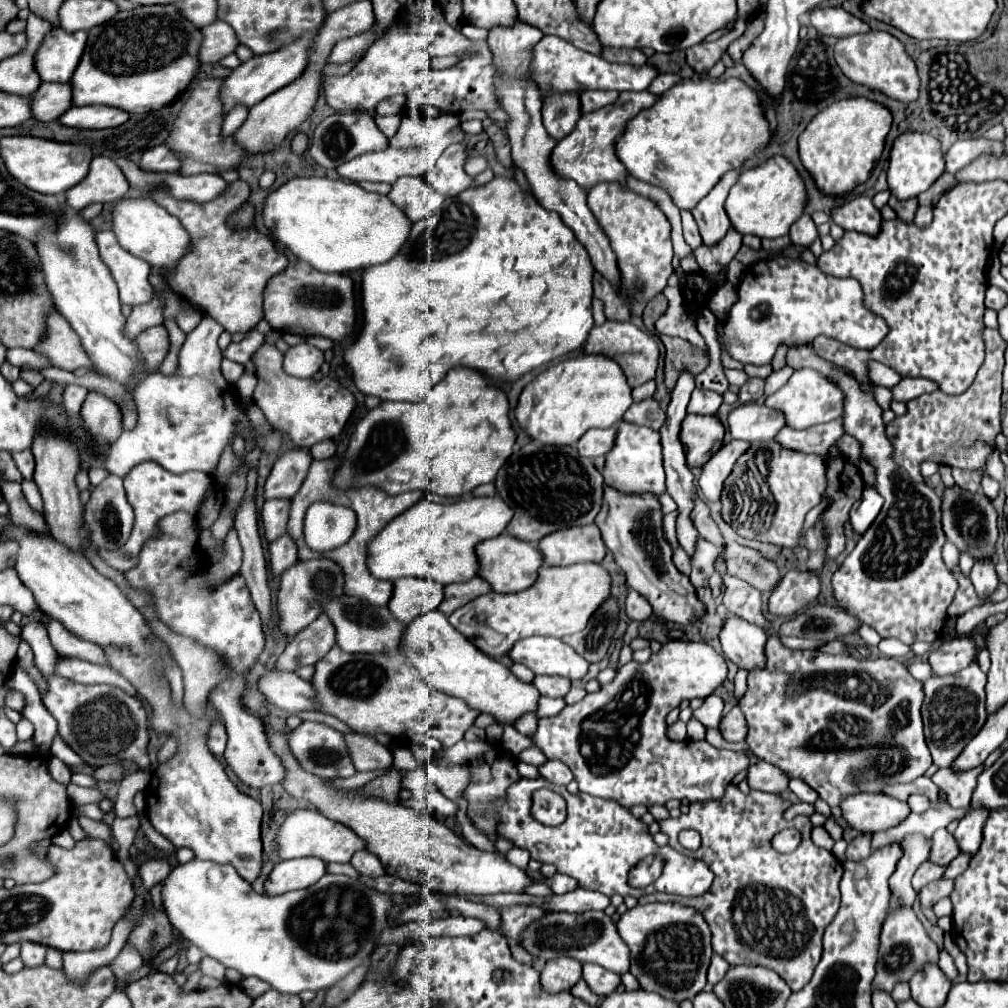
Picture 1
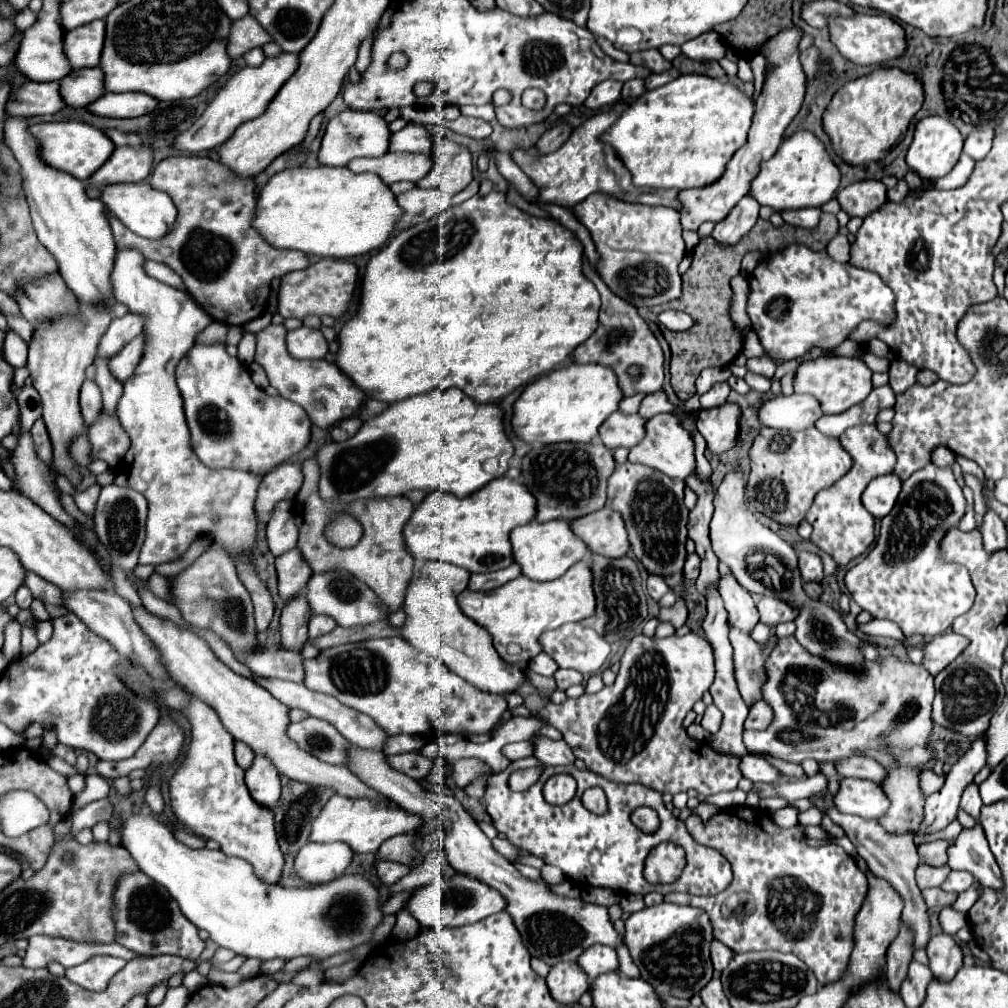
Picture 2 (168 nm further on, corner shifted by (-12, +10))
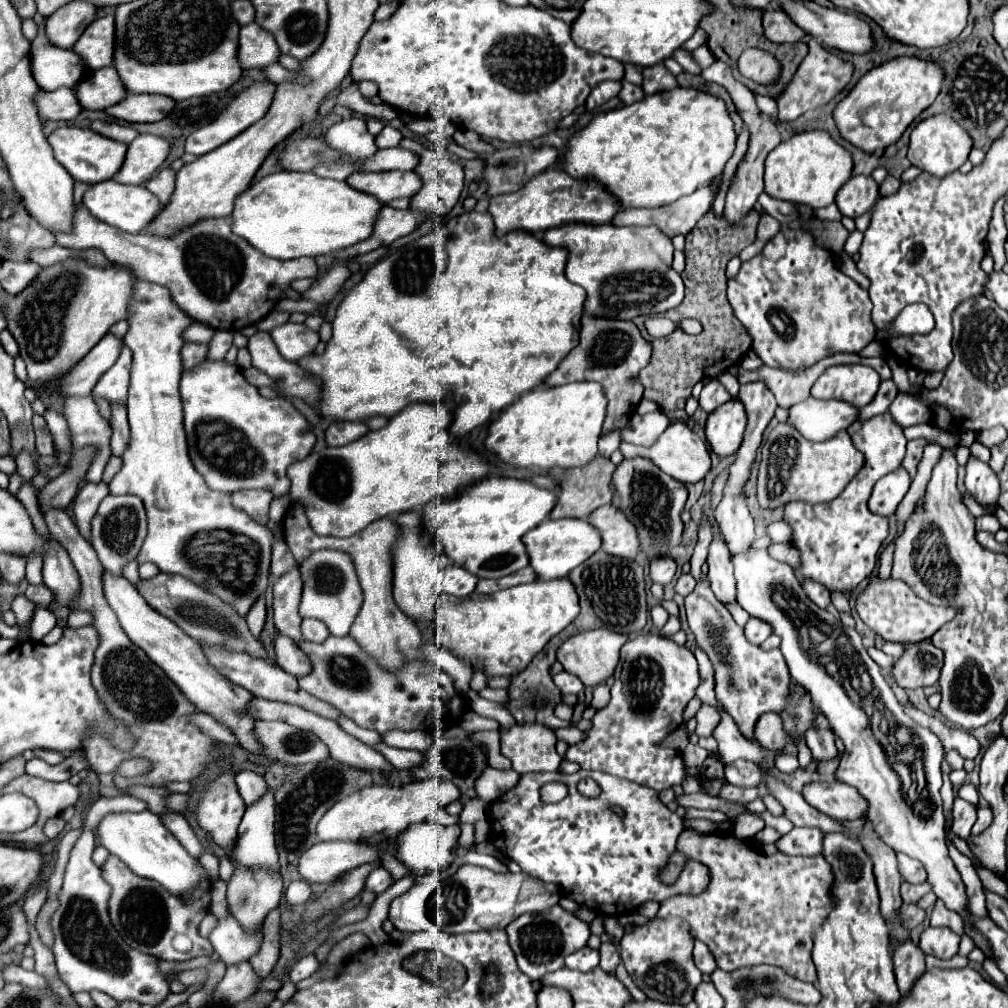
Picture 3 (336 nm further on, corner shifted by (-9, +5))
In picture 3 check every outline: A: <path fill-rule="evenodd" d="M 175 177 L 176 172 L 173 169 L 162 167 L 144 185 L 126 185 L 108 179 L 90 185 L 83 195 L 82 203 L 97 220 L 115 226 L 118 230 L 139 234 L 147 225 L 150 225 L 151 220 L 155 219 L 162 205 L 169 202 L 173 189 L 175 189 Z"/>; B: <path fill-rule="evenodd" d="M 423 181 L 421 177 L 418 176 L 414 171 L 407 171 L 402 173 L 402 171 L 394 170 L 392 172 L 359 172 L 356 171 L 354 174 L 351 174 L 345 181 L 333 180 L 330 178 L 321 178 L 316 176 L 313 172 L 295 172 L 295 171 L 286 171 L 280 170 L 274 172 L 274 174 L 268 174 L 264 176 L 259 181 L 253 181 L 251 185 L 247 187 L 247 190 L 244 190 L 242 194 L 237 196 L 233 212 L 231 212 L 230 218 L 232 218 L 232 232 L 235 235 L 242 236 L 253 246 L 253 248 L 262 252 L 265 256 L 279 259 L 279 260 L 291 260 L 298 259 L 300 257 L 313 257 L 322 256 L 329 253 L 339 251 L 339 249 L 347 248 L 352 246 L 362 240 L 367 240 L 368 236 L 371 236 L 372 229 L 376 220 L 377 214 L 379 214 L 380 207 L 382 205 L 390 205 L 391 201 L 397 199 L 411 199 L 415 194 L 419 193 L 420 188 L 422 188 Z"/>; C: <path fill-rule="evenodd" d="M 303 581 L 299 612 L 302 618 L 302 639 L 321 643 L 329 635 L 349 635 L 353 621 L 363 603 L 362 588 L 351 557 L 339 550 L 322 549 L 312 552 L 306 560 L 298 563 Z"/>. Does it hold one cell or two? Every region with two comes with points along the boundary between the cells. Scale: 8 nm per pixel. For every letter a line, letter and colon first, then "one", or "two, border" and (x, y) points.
A: two, border (144, 184), (153, 194), (162, 204)
B: two, border (343, 181), (358, 191), (372, 195), (381, 205)
C: two, border (302, 619), (313, 618), (322, 621), (330, 634)

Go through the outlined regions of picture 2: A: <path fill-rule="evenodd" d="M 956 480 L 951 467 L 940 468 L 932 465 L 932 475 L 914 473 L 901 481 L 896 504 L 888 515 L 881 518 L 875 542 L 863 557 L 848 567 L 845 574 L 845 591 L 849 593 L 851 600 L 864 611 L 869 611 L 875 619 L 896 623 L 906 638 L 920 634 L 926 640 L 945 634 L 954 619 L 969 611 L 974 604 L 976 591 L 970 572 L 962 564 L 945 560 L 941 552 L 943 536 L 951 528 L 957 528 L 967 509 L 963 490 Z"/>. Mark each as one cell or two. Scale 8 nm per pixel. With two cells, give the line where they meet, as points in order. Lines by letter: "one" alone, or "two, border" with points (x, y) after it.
A: one

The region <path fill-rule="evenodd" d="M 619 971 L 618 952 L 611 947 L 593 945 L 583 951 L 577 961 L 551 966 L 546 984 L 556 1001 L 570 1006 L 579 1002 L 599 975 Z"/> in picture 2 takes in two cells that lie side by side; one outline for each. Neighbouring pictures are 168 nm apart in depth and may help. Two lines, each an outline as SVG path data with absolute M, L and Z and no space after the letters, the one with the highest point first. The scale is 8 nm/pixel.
M593 945L577 959L578 966L586 971L589 980L595 981L599 975L619 971L618 952L611 947Z
M577 961L560 962L551 966L546 984L556 1001L570 1006L579 1002L582 994L590 988L591 981Z

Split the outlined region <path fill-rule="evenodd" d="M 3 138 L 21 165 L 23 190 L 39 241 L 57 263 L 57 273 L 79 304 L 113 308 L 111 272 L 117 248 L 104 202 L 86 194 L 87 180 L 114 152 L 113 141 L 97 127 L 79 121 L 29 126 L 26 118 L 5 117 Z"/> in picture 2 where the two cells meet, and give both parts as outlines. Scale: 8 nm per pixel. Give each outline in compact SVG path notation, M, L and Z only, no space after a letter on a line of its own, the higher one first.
M7 116L3 138L21 165L23 190L38 239L54 257L57 273L79 304L111 309L117 303L114 286L111 286L117 248L107 207L100 199L92 199L86 194L87 183L45 165L39 158L38 142L35 142L28 128L26 118Z
M79 121L49 122L29 126L28 132L39 146L39 158L48 167L73 175L87 182L114 152L113 141L97 127Z

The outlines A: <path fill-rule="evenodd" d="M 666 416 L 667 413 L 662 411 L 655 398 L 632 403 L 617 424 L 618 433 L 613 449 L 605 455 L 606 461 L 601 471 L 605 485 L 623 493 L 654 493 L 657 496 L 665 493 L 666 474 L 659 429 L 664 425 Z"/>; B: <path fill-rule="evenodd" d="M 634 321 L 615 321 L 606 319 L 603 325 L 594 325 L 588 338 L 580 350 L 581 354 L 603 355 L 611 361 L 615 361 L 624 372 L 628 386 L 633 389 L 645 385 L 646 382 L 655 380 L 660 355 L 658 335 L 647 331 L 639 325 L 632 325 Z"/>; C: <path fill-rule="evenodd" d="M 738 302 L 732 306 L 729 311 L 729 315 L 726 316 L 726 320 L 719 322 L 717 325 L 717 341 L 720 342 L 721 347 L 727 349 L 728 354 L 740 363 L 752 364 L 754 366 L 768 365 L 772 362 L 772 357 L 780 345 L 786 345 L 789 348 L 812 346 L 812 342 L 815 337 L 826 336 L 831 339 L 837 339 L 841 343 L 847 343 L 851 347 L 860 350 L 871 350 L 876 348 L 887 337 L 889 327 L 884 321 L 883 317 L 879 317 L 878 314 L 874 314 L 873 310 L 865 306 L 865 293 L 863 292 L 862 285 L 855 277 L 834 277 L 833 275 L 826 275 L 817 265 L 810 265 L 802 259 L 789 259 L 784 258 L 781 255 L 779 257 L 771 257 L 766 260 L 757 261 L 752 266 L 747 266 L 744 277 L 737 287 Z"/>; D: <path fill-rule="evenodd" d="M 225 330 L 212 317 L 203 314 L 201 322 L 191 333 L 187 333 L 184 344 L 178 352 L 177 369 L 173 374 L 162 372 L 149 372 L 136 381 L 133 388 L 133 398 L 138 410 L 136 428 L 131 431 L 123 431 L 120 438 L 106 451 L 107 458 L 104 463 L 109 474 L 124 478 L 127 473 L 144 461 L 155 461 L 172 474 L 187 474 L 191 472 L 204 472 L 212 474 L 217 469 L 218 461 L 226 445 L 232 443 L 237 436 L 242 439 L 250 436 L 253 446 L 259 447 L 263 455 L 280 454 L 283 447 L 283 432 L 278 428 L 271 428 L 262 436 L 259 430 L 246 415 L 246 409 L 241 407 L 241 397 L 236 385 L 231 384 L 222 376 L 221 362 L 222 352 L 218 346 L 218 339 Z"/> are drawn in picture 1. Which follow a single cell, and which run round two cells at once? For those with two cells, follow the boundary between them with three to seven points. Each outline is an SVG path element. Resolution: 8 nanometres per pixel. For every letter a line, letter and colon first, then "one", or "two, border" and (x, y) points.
A: two, border (621, 421), (650, 426), (658, 430)
B: one
C: one
D: one

